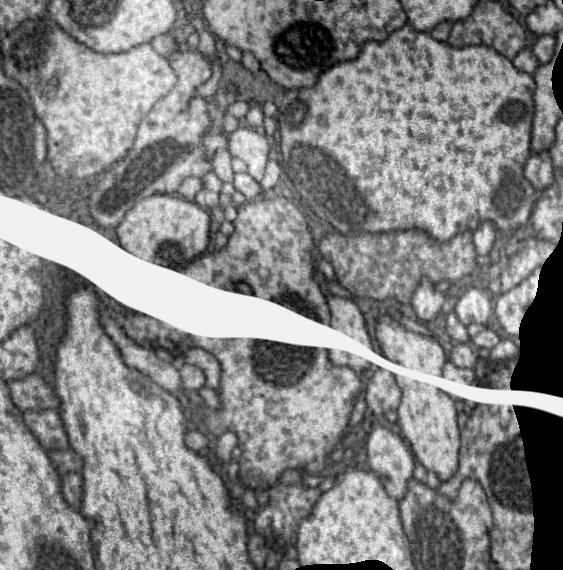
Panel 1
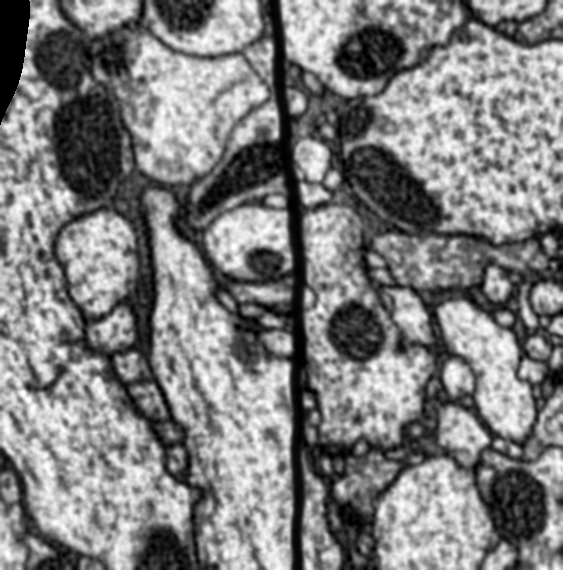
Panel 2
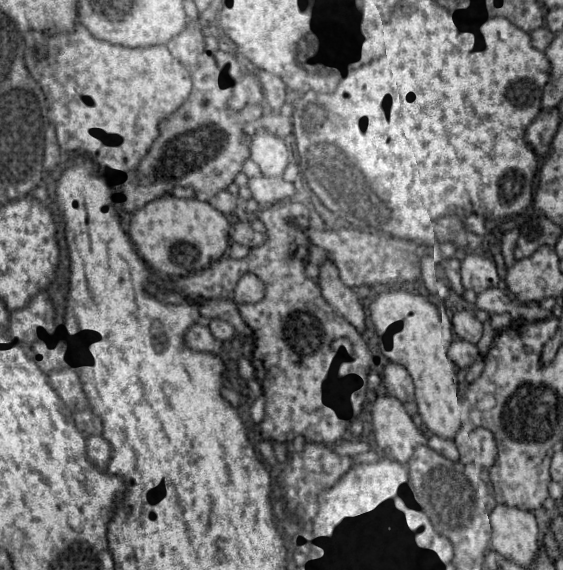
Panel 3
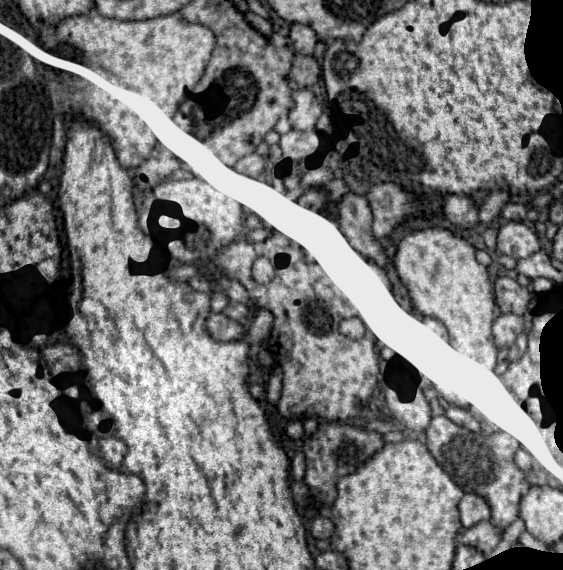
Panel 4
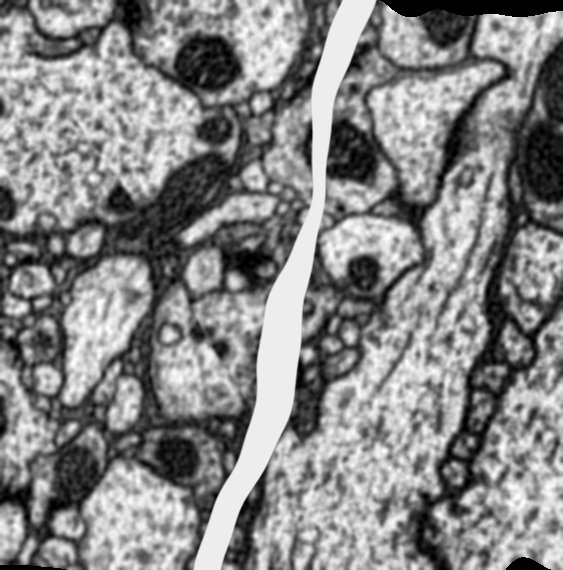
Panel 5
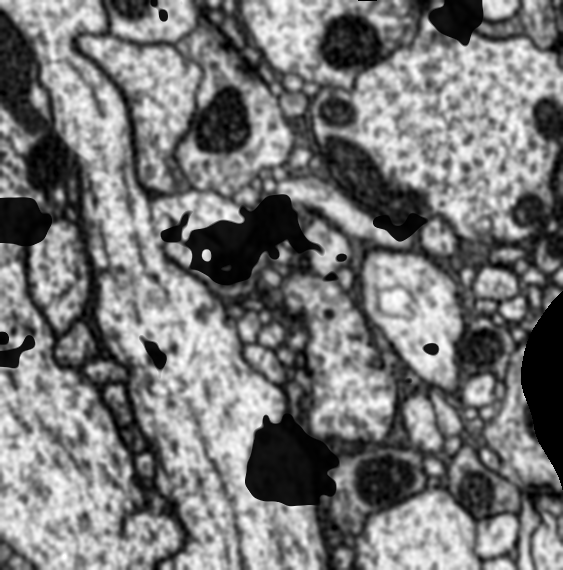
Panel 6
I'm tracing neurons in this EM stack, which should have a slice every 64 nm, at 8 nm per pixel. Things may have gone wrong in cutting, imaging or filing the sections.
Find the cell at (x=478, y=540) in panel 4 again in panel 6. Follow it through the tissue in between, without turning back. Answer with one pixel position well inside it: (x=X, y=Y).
(x=502, y=569)

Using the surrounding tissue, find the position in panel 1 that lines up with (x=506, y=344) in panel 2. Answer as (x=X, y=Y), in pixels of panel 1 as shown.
(x=432, y=353)

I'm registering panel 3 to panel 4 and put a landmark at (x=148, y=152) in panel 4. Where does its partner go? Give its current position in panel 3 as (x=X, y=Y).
(x=140, y=166)

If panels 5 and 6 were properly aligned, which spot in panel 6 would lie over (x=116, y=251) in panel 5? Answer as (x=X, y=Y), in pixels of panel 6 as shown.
(x=409, y=258)

